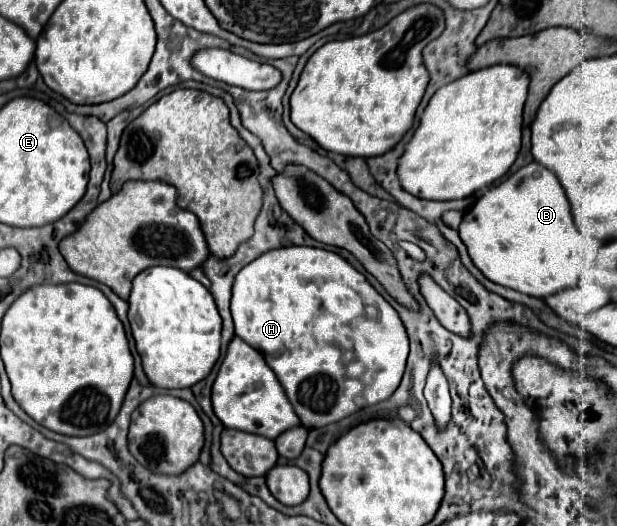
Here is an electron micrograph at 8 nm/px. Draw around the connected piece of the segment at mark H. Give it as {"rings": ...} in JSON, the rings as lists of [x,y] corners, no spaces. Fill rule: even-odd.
{"rings":[[[315,247],[271,249],[245,265],[233,283],[231,315],[235,333],[255,347],[277,375],[301,425],[307,429],[337,423],[365,405],[375,405],[399,387],[409,339],[397,311],[341,255]]]}

